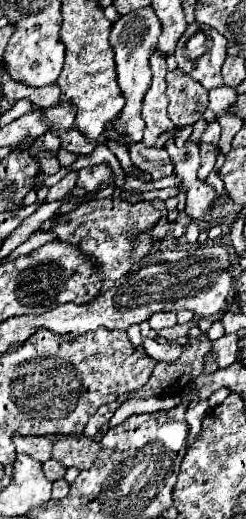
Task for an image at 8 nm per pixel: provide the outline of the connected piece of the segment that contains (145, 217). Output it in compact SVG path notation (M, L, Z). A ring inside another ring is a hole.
M99 198L99 200L83 202L77 210L69 212L69 216L57 218L51 232L59 234L61 242L69 242L69 244L77 246L81 252L85 252L99 264L103 282L105 282L103 292L107 292L123 274L127 274L131 270L131 266L135 262L139 262L141 258L145 258L149 254L149 250L151 250L149 230L153 228L153 224L159 218L161 218L161 214L159 214L159 210L155 210L151 206L151 202L129 204L125 200ZM67 218L69 218L69 222L67 222ZM131 228L139 230L139 236L135 240L129 238ZM67 230L69 230L69 236L67 236Z

